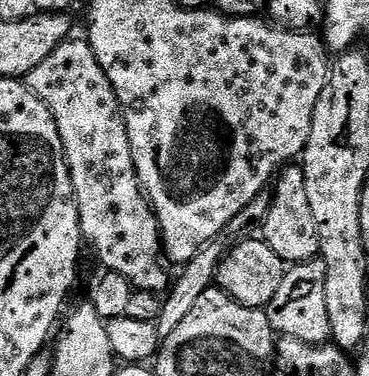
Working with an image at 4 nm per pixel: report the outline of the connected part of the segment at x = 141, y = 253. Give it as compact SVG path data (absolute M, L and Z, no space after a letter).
M70 39L57 45L23 80L53 116L69 165L73 201L77 204L81 235L88 252L90 249L97 256L100 268L123 275L134 290L164 294L170 288L171 273L169 277L161 266L161 228L137 182L121 106L88 40Z

